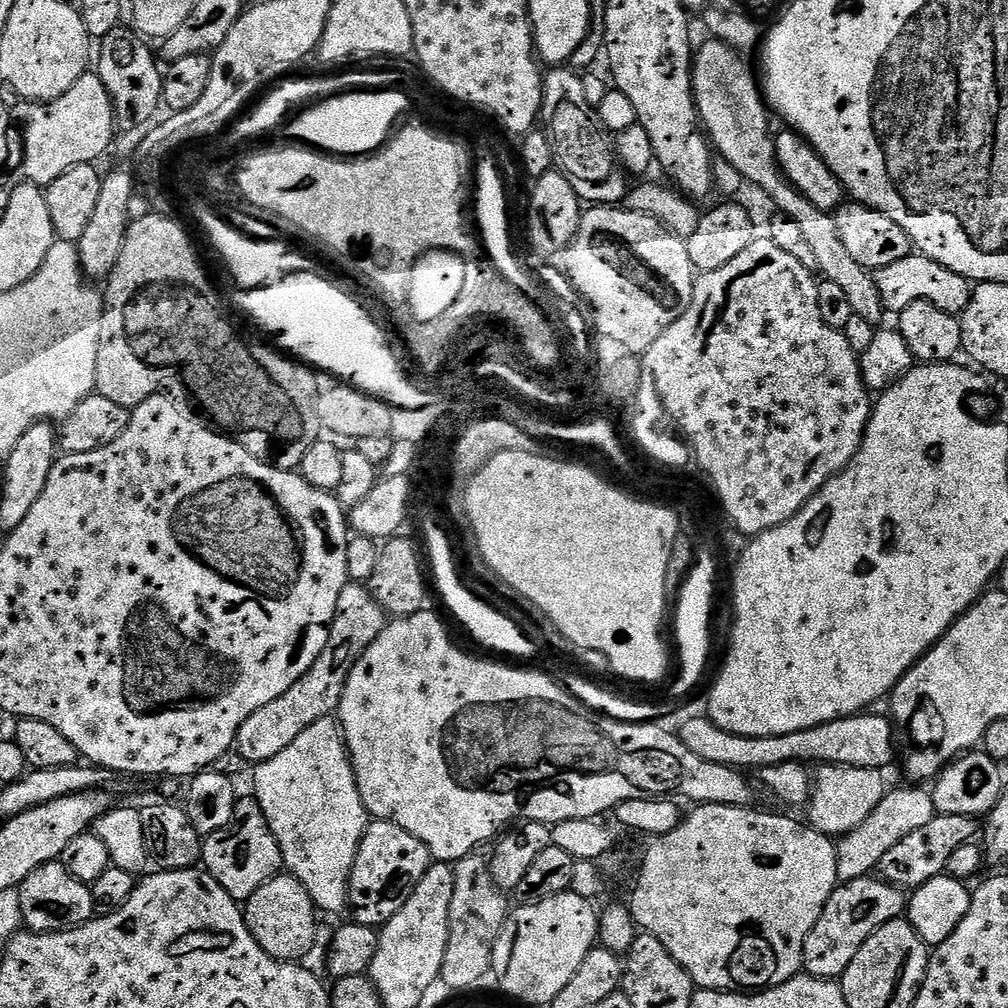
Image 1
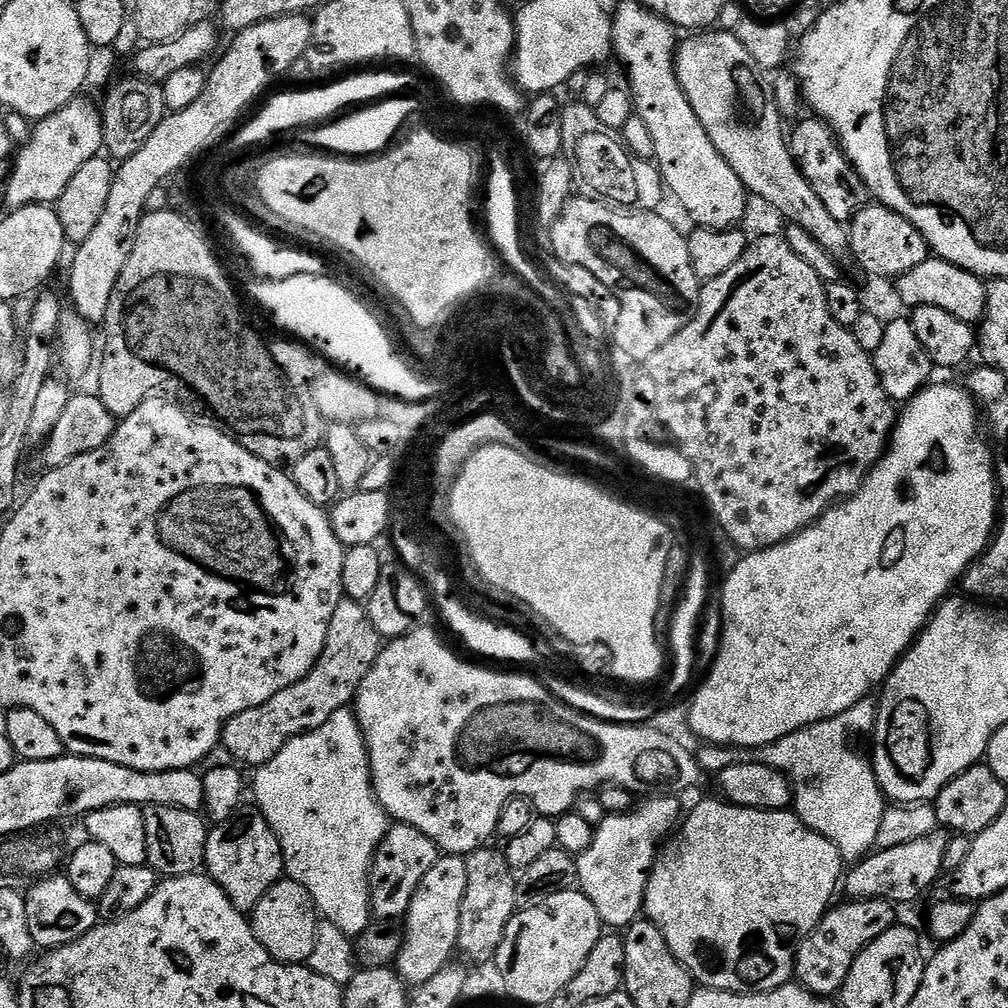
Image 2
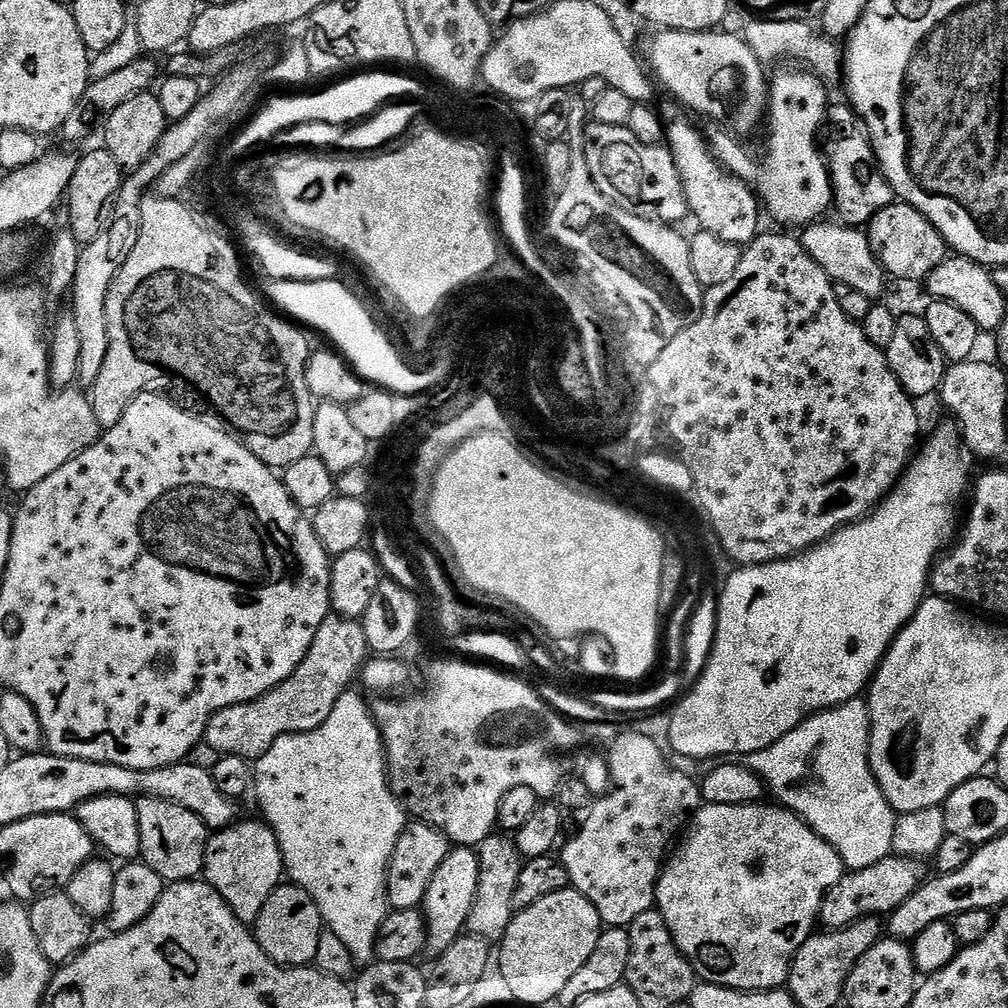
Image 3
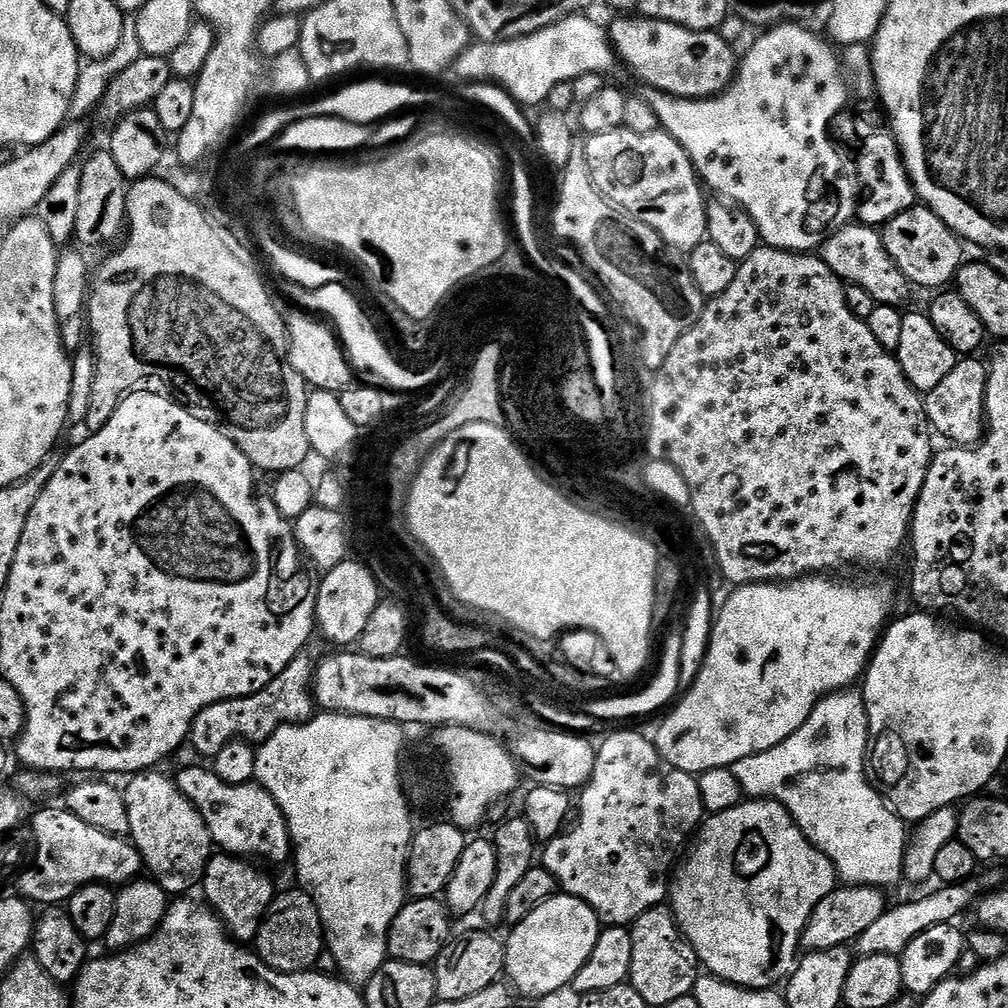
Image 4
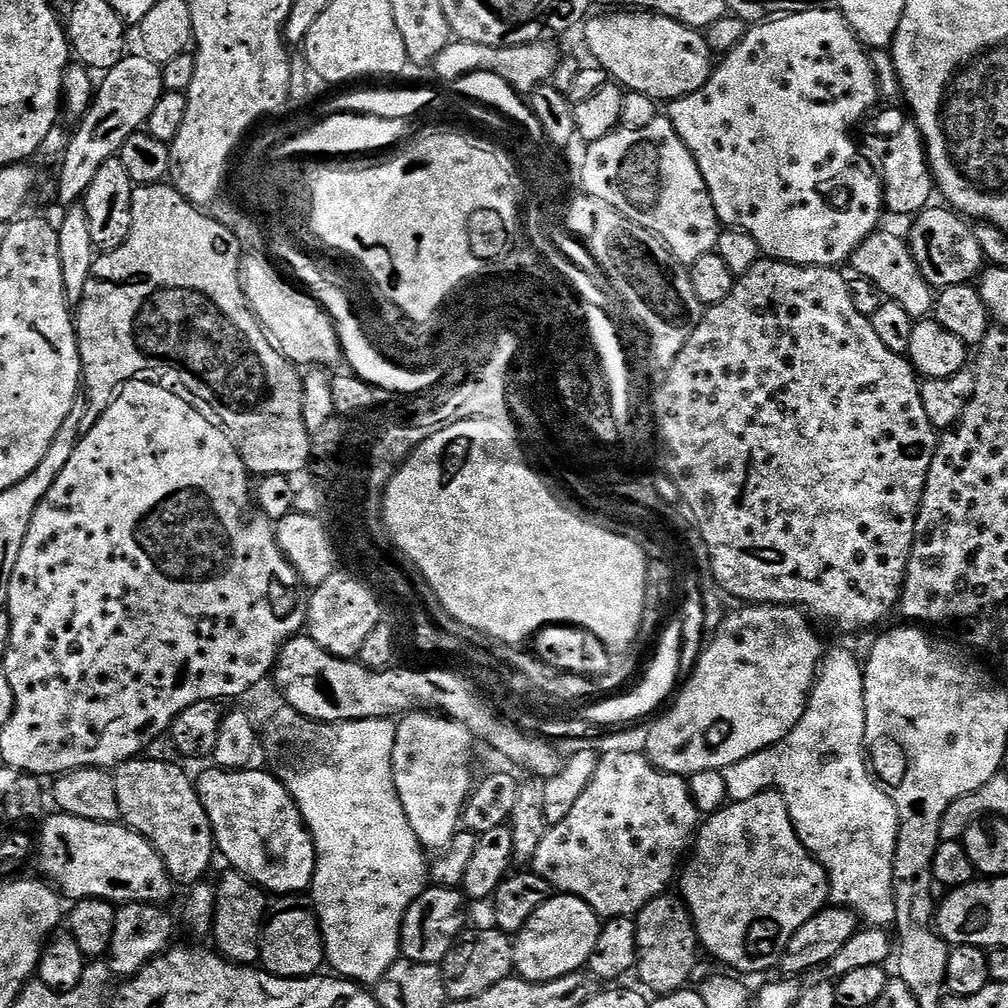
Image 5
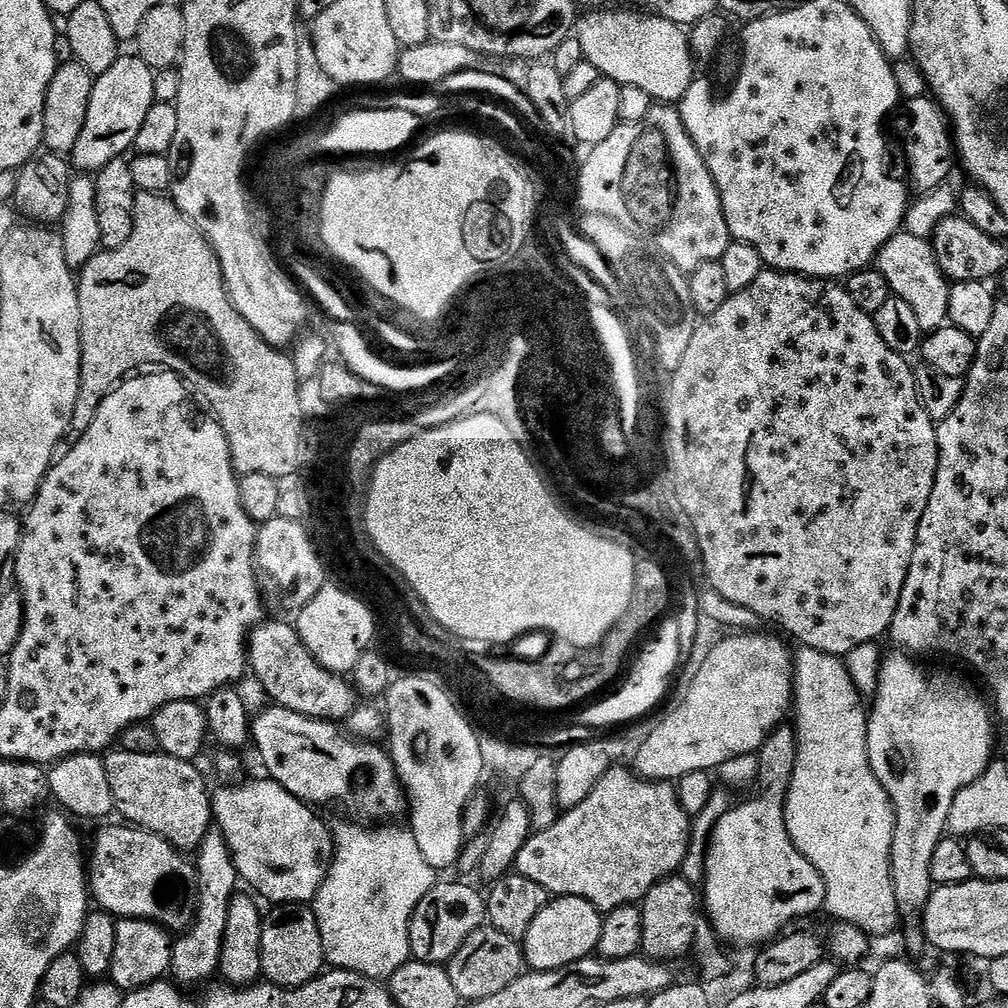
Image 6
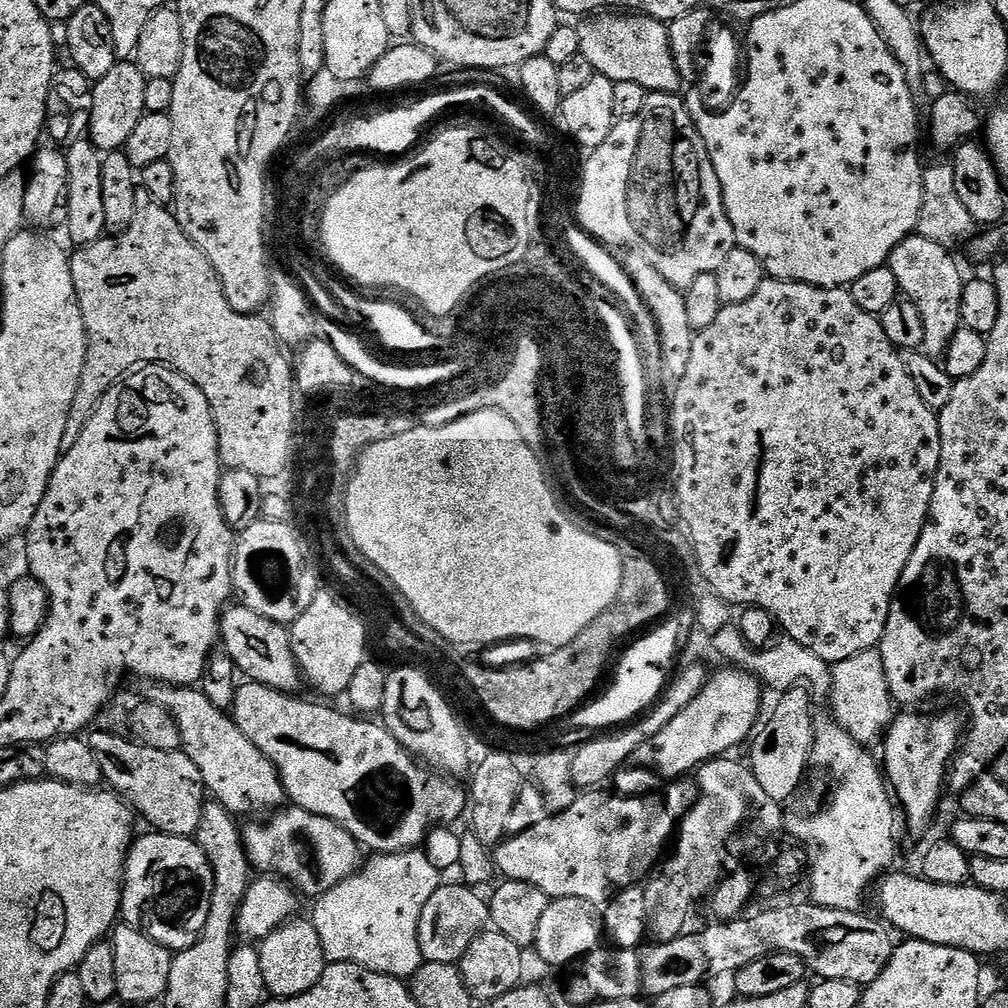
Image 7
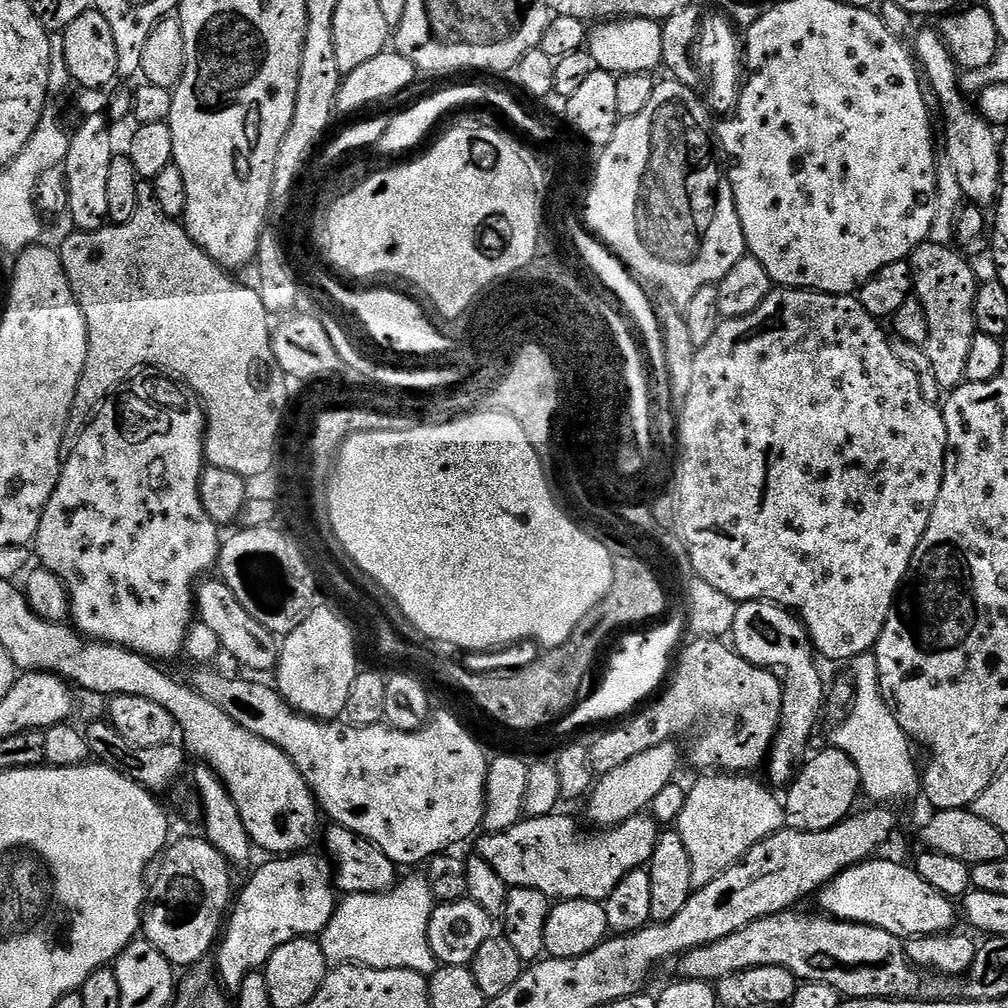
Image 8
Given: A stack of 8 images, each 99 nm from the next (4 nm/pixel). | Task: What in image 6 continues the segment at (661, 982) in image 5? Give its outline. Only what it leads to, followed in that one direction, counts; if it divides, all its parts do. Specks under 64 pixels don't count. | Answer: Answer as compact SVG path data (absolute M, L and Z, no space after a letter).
M681 874L667 876L644 895L639 910L642 914L642 952L648 959L677 962L676 960L682 959L684 955L687 957L693 951L694 929L702 915L702 896L697 885L688 882Z

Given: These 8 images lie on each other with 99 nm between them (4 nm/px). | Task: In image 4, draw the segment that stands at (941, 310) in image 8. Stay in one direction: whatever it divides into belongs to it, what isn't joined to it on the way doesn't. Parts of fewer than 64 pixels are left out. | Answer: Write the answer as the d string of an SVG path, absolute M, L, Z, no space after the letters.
M859 222L835 229L820 245L818 255L826 262L826 266L830 266L830 270L834 270L838 279L845 284L862 286L862 290L866 290L866 294L870 294L870 298L874 298L877 304L900 308L907 302L910 291L908 279L902 270L898 270L894 258L886 254L883 235L877 229Z

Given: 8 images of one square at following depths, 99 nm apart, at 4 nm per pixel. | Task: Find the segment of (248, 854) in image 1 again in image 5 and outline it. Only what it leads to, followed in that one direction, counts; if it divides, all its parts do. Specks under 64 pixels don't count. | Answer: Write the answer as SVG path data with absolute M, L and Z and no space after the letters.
M235 870L225 871L225 876L220 881L215 881L216 889L216 909L212 919L211 939L216 939L214 943L215 951L227 960L233 960L236 964L255 965L260 959L260 936L264 932L264 921L266 913L270 907L269 897L263 888L260 888L253 880L248 880L242 873Z

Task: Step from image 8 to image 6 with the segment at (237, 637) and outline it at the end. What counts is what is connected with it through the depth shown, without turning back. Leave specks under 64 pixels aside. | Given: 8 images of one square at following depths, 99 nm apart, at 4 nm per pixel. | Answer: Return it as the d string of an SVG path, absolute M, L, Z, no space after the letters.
M270 620L260 623L248 637L248 666L251 675L256 675L265 694L272 699L269 701L277 708L294 710L294 714L302 714L306 718L347 721L358 707L355 687L343 675L326 670L326 666L317 662L310 650L306 650L291 623L279 624L276 620Z

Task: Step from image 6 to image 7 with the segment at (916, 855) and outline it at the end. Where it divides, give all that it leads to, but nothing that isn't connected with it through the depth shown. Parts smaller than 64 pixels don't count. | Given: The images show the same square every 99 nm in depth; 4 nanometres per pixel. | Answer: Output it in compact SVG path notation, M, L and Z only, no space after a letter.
M916 710L905 712L905 716L893 719L883 737L882 771L902 809L903 819L908 819L909 830L920 836L936 816L940 795L945 795L948 770L962 743L962 720L952 712L940 712L937 716L919 716Z

